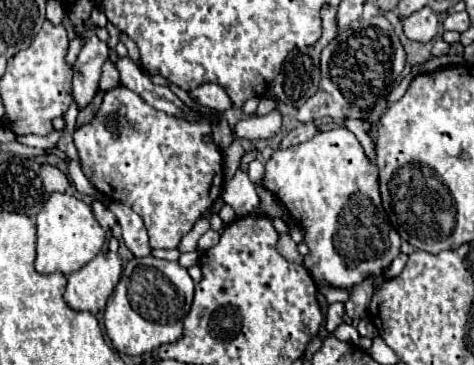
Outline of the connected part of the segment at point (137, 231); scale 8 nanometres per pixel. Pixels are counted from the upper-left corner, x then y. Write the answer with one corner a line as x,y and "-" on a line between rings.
111,201
107,207
115,213
117,223
121,225
121,233
123,233
123,241
127,249
135,257
147,257
151,253
151,247
149,247
149,237
145,233
143,219
121,201

